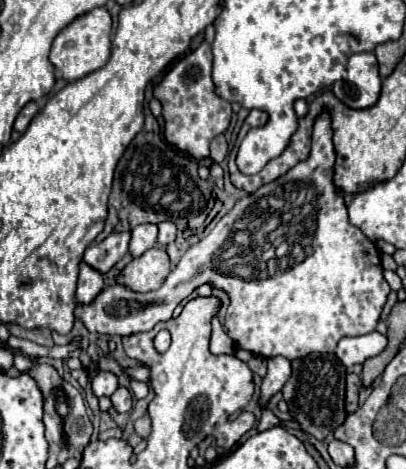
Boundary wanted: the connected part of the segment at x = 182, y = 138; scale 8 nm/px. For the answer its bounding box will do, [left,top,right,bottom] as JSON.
[153,41,231,159]

